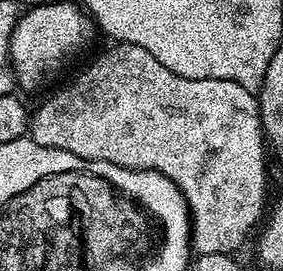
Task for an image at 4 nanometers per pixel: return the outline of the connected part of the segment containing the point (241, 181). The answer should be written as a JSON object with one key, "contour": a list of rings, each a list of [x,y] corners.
{"contour":[[[117,43],[86,71],[79,72],[66,87],[43,100],[37,111],[35,107],[28,134],[39,145],[63,149],[75,153],[75,157],[111,161],[111,165],[136,171],[163,173],[180,189],[189,206],[191,247],[197,255],[237,253],[245,238],[252,236],[262,222],[267,140],[261,130],[261,105],[254,92],[243,89],[235,81],[179,77],[167,65],[159,65],[147,49]]]}

